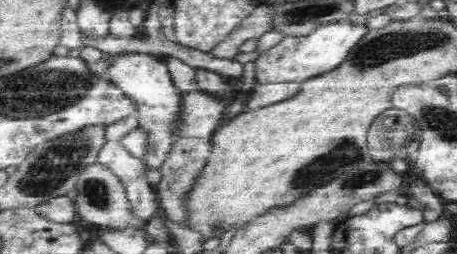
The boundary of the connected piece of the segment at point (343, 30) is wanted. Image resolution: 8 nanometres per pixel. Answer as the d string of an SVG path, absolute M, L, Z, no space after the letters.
M349 20L327 24L321 26L307 36L291 36L287 35L285 40L281 40L279 44L268 48L260 53L255 61L255 82L256 84L271 83L304 83L324 72L332 71L337 68L349 54L349 51L357 44L357 41L368 32L365 26L355 26Z

